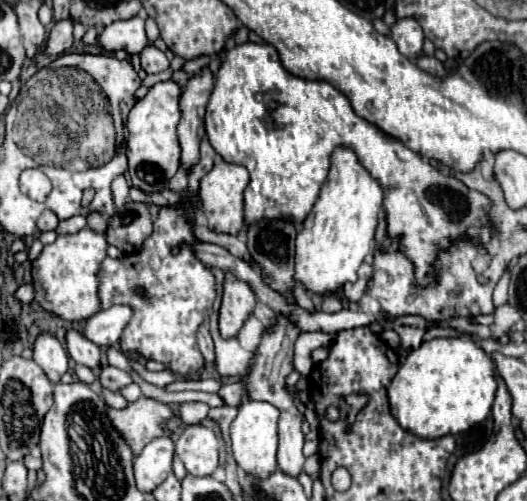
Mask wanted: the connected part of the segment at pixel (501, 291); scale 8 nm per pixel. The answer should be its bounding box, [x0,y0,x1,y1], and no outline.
[493,272,509,306]

